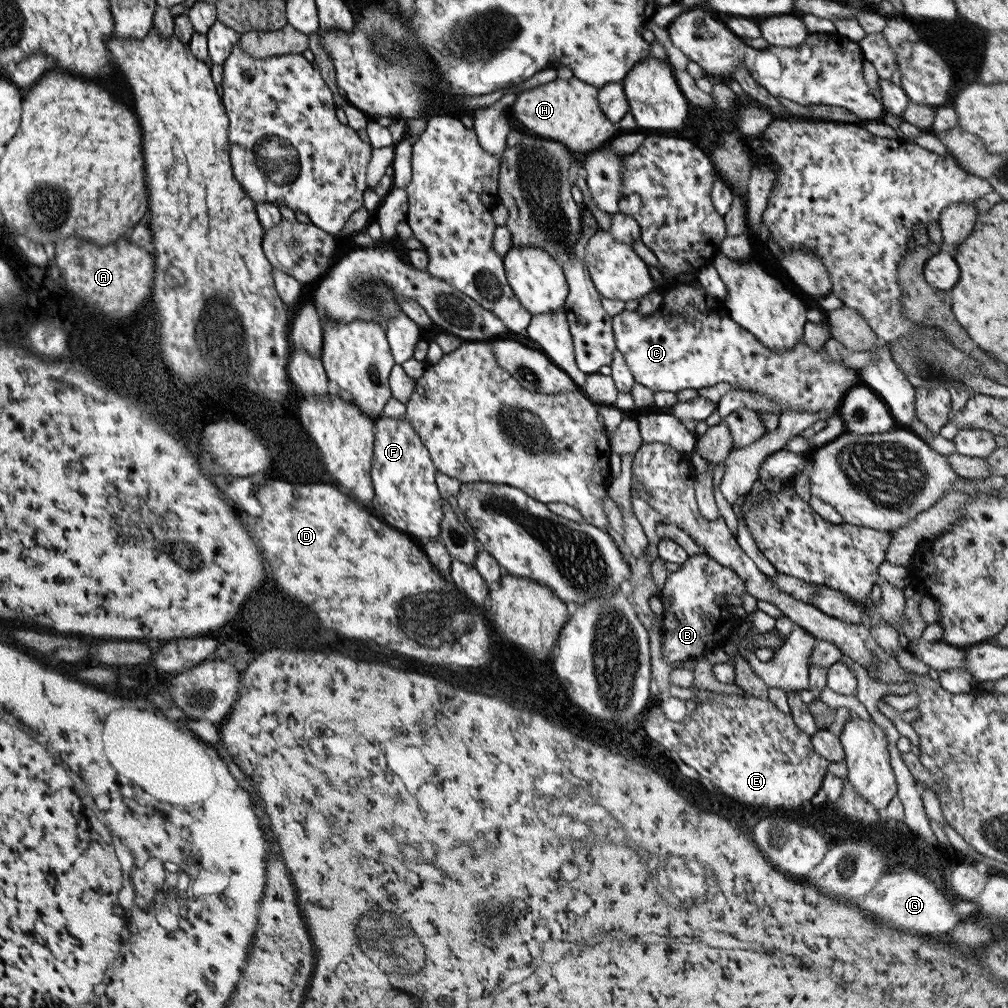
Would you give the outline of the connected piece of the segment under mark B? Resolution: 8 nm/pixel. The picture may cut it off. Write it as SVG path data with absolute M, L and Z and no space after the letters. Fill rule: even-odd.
M706 553L689 557L681 564L681 569L669 573L658 598L664 605L662 654L672 668L700 656L715 657L720 654L718 644L727 642L730 634L743 622L731 614L734 606L726 602L728 594L742 596L748 594L748 590L735 570Z

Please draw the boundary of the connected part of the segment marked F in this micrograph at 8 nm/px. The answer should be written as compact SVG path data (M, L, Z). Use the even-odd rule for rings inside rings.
M378 417L374 420L373 431L376 434L370 476L375 498L384 510L382 519L420 545L438 539L445 504L436 486L436 467L422 439L404 417Z

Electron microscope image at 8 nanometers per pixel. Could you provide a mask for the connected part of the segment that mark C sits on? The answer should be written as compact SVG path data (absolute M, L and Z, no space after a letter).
M697 280L694 283L677 282L660 289L662 306L648 316L638 310L624 309L613 317L613 333L616 348L624 355L635 382L656 392L696 391L719 382L728 382L734 389L756 393L771 398L784 412L821 412L839 404L853 386L862 383L860 370L830 361L826 348L819 351L810 348L802 338L795 347L777 353L762 344L751 332L729 317L725 301L710 294Z

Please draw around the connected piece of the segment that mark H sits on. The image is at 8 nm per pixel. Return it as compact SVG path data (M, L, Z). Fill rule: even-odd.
M572 77L568 80L556 78L551 82L539 85L527 91L518 93L511 109L514 116L530 130L549 140L564 144L572 154L592 152L609 146L620 134L621 130L608 120L598 105L598 91L595 86L586 84L579 78Z

